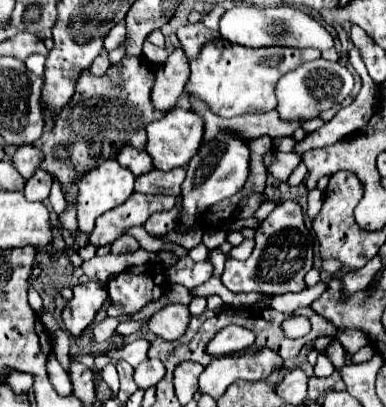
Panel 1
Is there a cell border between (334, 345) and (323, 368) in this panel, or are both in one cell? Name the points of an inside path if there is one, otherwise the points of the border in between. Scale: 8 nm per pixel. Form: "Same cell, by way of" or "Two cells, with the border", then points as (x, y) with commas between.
Two cells, with the border (322, 353), (328, 358), (328, 361), (331, 361), (333, 363), (333, 366), (336, 369)

